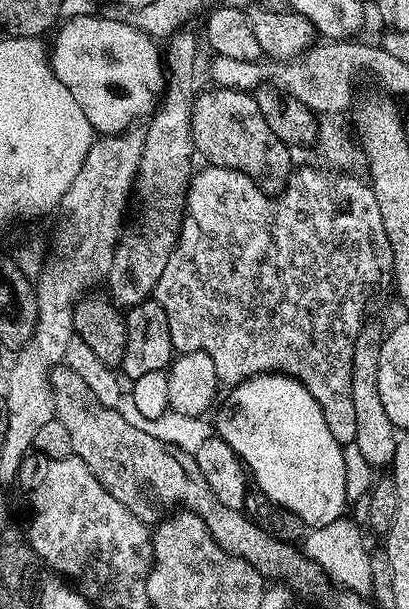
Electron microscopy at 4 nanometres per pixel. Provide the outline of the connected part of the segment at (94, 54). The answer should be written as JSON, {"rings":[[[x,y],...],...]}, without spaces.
{"rings":[[[99,16],[66,18],[54,34],[55,49],[53,45],[49,56],[57,79],[61,79],[65,87],[69,87],[69,95],[77,99],[92,129],[96,134],[110,135],[123,133],[156,112],[165,88],[165,61],[160,46],[159,49],[155,46],[155,41],[149,34],[142,33],[137,26],[130,25],[127,21]]]}

